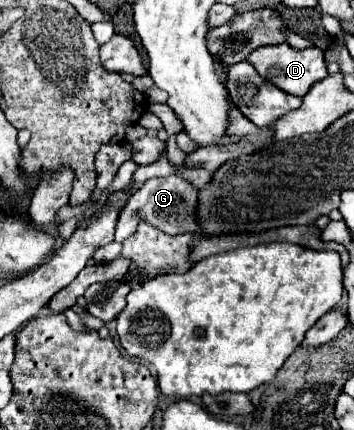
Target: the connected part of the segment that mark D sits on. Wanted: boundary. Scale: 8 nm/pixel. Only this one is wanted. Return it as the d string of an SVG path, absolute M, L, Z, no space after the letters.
M276 44L276 46L262 46L256 48L246 60L254 64L258 74L266 80L270 80L274 86L280 90L294 94L294 96L306 96L310 86L322 78L328 76L326 72L326 62L324 62L324 52L320 48L306 48L306 50L296 50L290 44Z

